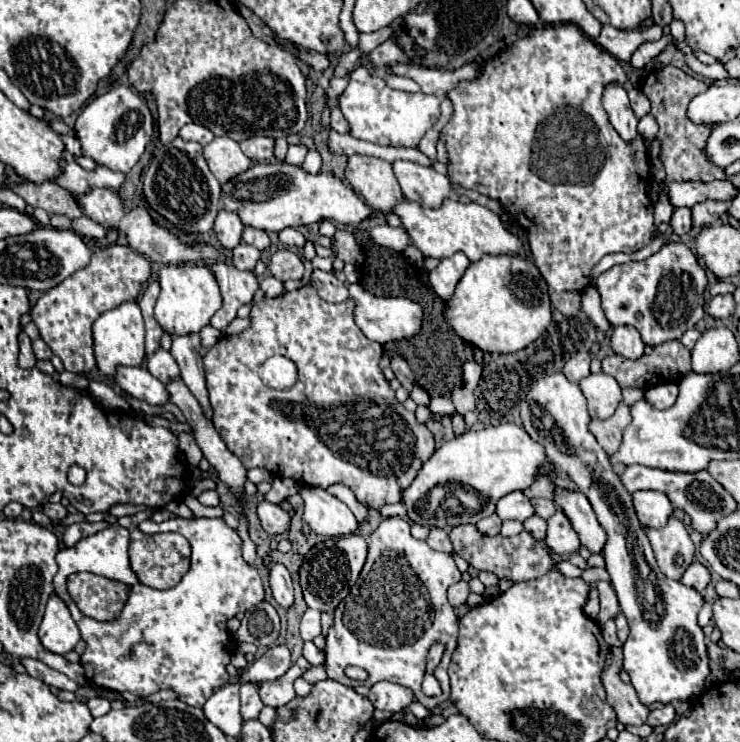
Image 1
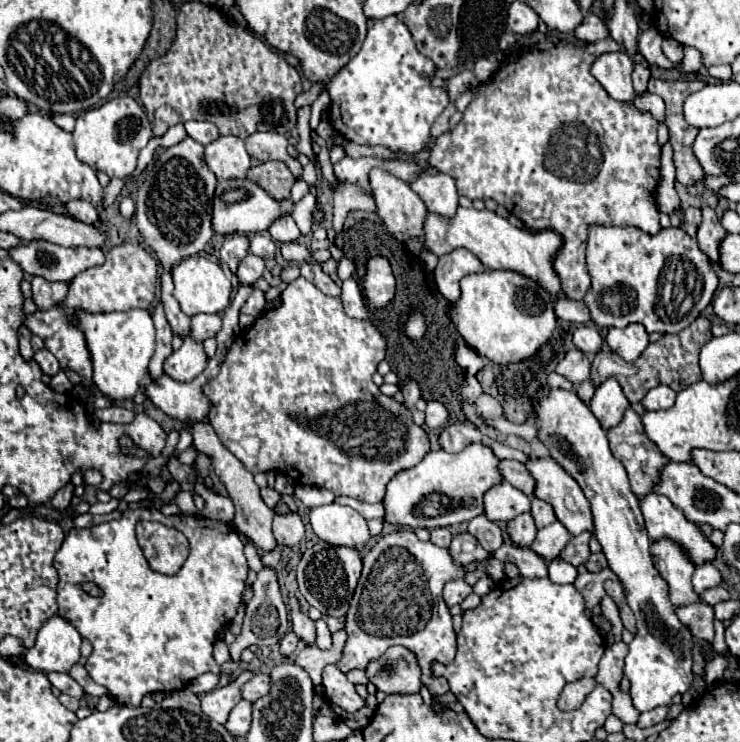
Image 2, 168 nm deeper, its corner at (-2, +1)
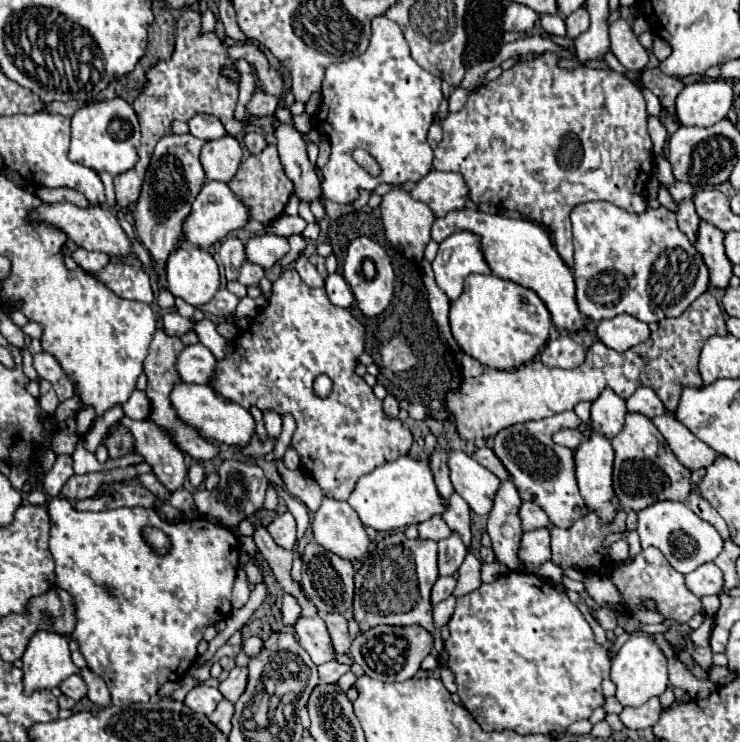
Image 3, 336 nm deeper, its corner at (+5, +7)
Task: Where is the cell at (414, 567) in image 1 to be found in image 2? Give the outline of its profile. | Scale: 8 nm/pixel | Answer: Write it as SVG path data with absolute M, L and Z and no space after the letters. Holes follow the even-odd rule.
M398 528L382 534L380 540L364 554L364 570L346 612L348 640L342 650L342 658L336 664L342 674L350 670L366 670L372 660L384 656L390 646L404 646L416 654L416 662L422 670L422 684L432 696L448 692L446 678L432 678L430 664L440 658L442 664L450 664L456 654L456 632L452 626L452 614L442 598L446 582L464 578L466 570L456 564L446 548L438 548L432 542L420 542L410 528Z

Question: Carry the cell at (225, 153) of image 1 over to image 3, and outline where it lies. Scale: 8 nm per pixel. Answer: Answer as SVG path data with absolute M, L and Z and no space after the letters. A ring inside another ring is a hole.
M223 136L219 140L211 140L201 150L201 164L209 180L229 182L239 164L241 164L243 150L233 136Z

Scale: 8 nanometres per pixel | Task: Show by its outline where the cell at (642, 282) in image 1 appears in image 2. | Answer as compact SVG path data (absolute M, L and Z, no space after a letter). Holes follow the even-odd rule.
M592 226L586 262L592 276L592 286L586 292L584 302L590 308L592 322L608 328L624 328L636 322L642 324L648 334L678 334L702 314L718 286L718 276L710 264L710 258L698 248L696 240L692 240L682 228L662 228L660 234L648 236L636 228Z

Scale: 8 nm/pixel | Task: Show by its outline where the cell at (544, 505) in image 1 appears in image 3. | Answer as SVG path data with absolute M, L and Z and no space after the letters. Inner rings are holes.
M523 502L519 508L519 518L521 518L521 528L527 530L537 530L537 528L547 528L549 518L547 514L533 502Z

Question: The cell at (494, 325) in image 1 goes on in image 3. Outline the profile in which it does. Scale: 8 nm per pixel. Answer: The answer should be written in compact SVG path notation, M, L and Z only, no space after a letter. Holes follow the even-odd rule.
M471 274L465 280L465 290L463 290L461 298L451 302L449 322L451 322L453 338L457 340L457 344L461 346L461 350L467 356L479 360L483 366L489 366L495 370L509 370L509 368L523 366L525 362L533 360L539 354L539 350L545 346L547 336L549 336L551 314L533 290L523 288L511 280L503 280L493 274L489 274L489 276Z

